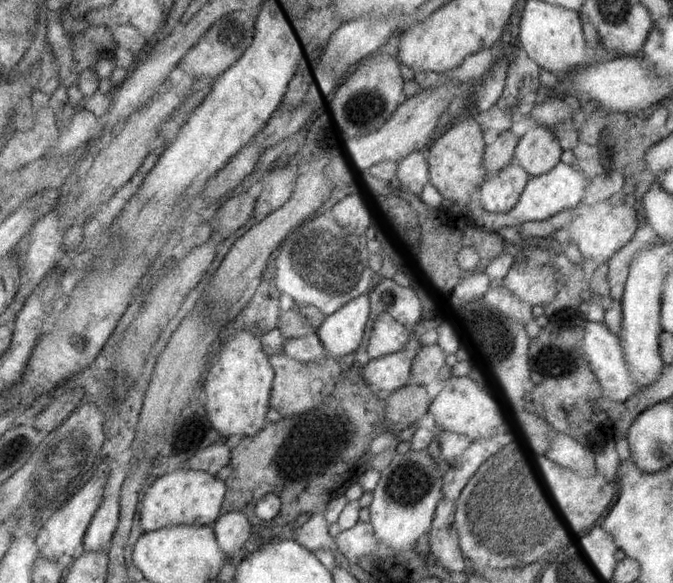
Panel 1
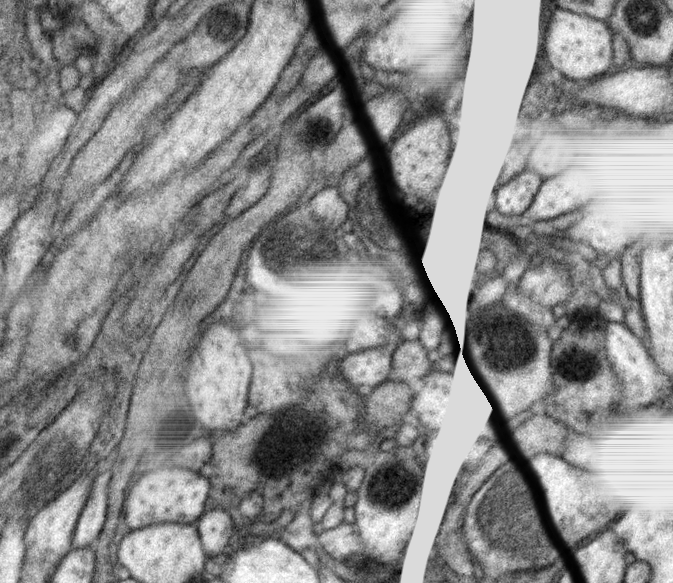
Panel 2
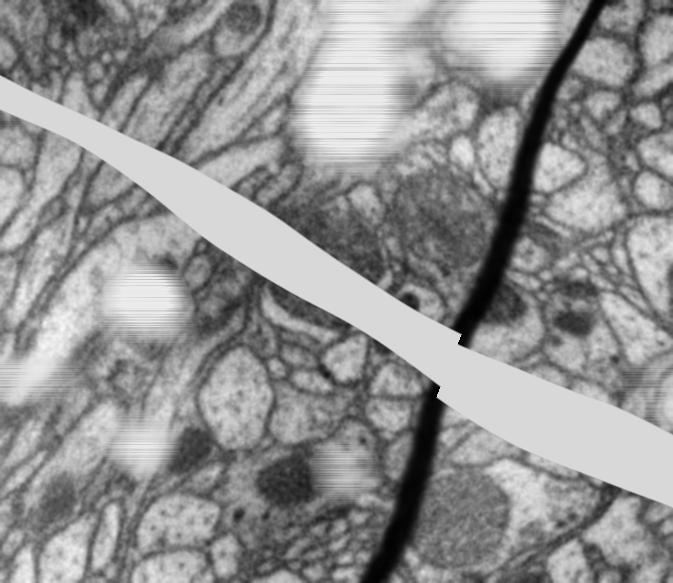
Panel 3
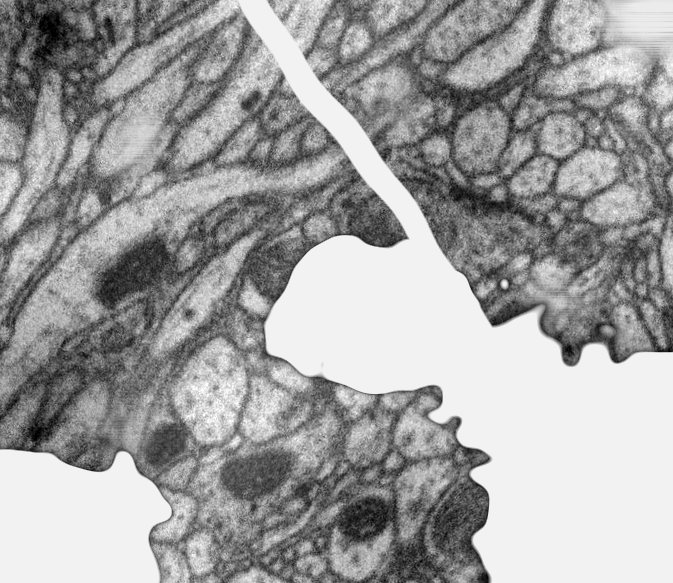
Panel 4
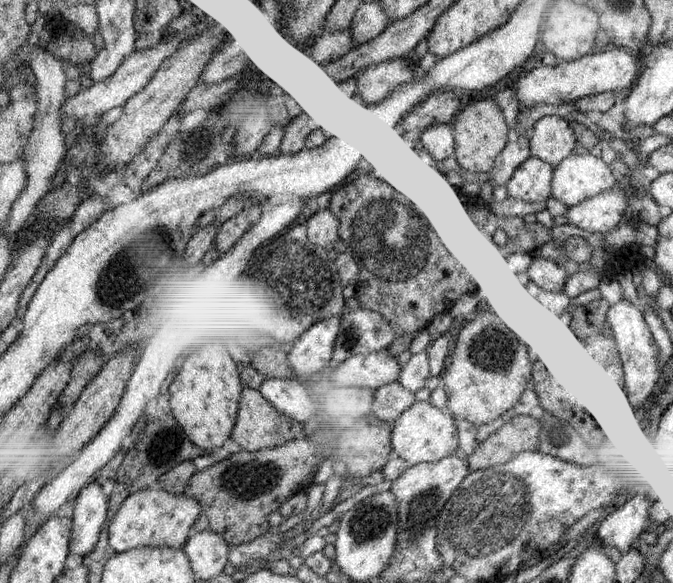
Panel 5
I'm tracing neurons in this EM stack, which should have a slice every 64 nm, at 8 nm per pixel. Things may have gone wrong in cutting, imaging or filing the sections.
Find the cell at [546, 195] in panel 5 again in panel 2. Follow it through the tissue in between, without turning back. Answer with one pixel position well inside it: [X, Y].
[513, 197]

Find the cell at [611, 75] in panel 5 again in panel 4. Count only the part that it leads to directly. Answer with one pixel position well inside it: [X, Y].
[627, 65]

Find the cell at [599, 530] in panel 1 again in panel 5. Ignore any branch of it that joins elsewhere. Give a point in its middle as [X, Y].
[592, 579]

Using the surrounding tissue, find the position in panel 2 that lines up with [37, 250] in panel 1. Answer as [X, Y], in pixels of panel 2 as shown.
[21, 247]

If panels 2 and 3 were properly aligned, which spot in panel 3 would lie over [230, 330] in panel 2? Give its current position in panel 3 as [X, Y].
[251, 358]

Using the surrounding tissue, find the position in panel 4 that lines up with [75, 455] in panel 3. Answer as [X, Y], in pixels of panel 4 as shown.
[57, 446]

